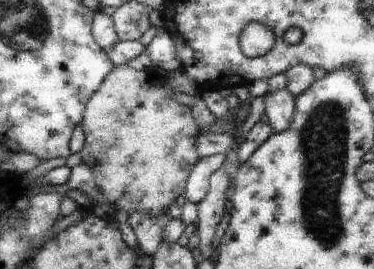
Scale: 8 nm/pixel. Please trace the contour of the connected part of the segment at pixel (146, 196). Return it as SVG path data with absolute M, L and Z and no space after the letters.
M126 65L116 66L90 98L82 123L85 143L80 155L82 162L92 168L98 189L116 210L122 209L128 214L150 212L160 219L165 211L174 212L183 200L190 174L201 157L197 150L200 131L193 113L190 107L172 99L174 93L180 92L196 96L201 95L202 90L182 69L169 72L153 66L137 72Z

